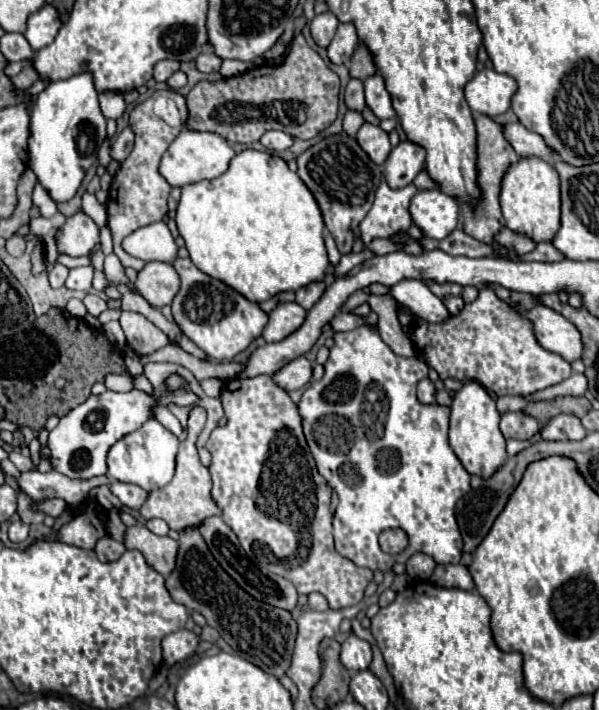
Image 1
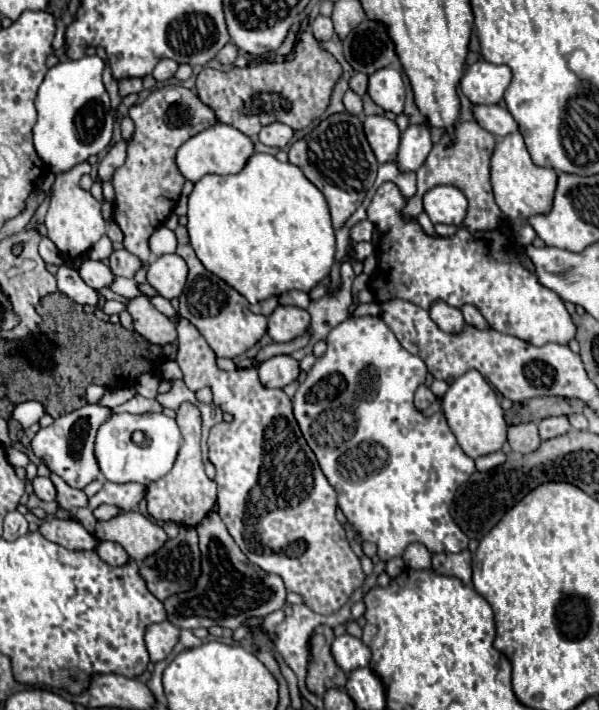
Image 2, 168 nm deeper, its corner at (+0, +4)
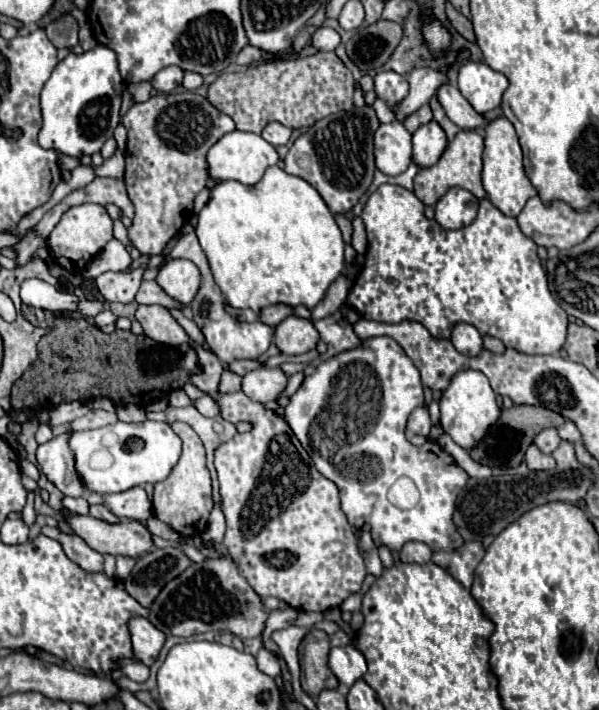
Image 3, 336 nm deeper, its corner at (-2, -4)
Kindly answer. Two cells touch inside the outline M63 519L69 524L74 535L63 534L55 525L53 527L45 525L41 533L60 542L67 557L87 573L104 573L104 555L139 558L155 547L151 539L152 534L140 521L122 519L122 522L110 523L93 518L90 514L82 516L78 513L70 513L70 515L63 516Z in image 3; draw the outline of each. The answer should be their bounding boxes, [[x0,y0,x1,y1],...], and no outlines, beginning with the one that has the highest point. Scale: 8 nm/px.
[[63,513,155,558],[41,525,104,574]]

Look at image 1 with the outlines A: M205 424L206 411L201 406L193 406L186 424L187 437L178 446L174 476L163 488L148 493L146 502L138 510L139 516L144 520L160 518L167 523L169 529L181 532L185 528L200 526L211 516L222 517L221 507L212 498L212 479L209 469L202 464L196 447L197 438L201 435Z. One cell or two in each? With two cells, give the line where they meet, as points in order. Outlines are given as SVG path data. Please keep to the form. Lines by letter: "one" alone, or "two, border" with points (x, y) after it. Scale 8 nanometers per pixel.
A: one

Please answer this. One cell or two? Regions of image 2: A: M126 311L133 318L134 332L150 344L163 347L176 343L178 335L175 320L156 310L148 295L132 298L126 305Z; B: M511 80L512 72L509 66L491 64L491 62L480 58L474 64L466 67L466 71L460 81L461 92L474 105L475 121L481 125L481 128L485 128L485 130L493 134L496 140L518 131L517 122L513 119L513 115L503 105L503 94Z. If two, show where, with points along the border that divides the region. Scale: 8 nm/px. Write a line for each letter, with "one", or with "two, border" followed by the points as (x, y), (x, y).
A: one
B: two, border (502, 104), (488, 105), (474, 105)

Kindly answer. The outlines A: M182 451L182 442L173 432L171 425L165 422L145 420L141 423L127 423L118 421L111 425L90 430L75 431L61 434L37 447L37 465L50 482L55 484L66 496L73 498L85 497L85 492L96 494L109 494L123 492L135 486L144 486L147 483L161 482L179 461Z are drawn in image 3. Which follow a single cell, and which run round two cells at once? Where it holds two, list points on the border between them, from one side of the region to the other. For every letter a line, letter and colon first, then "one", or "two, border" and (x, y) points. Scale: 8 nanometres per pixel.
A: two, border (70, 433), (66, 445), (71, 452), (75, 475), (82, 483), (85, 491)

